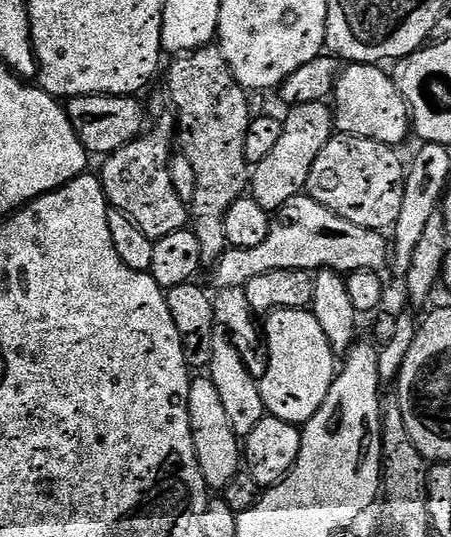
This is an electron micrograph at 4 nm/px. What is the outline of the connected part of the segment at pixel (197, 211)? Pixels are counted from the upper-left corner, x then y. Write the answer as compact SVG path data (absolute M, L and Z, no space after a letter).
M210 45L176 58L175 64L167 71L167 95L175 106L173 118L177 124L177 143L181 153L189 157L197 176L197 189L189 205L189 229L197 237L199 257L204 264L214 265L229 250L225 237L225 213L233 201L244 198L249 187L249 164L245 157L245 133L249 133L252 121L248 92L233 77L225 57L218 46Z

